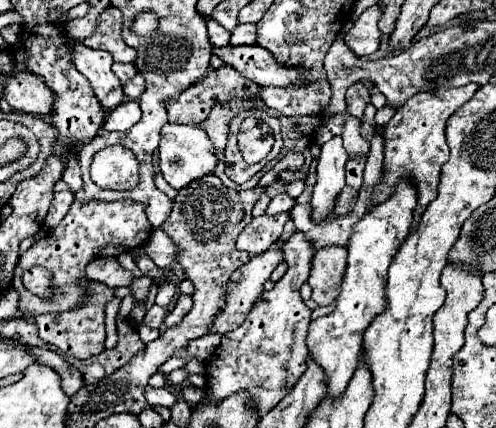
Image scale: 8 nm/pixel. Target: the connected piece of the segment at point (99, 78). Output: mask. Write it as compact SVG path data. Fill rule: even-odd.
M77 42L71 50L71 62L91 82L91 88L103 108L113 110L123 102L125 96L121 90L121 82L117 80L117 76L113 76L113 58L109 52L91 50L83 46L83 42Z

